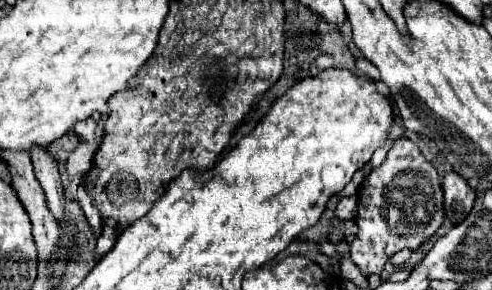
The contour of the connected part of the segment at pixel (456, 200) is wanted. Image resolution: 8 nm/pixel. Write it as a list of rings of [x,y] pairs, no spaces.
[[[447,172],[443,178],[443,196],[445,196],[445,218],[451,224],[463,222],[467,214],[473,208],[475,190],[467,186],[463,178],[459,178],[455,172]]]

